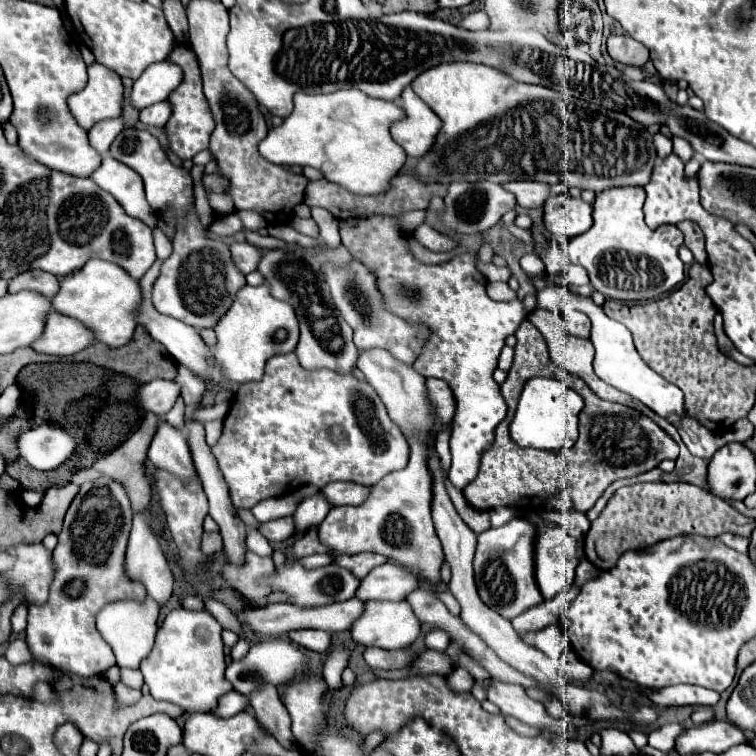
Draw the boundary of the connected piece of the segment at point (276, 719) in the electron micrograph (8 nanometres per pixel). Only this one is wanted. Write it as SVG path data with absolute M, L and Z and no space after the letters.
M259 686L259 690L249 696L249 702L257 714L257 720L275 736L275 740L289 750L295 748L295 740L291 736L291 718L279 698L277 688Z

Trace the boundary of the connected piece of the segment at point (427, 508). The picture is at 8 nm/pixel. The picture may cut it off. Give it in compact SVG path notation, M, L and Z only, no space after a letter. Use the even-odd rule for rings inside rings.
M423 430L409 434L409 464L403 470L387 474L375 486L371 486L371 492L363 504L333 508L318 527L320 542L339 554L383 554L391 562L401 564L403 568L419 574L419 580L439 584L443 550L431 520L433 478L427 466L427 440L429 436Z

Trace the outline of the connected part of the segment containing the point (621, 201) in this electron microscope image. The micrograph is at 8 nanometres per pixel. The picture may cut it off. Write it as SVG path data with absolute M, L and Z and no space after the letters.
M607 188L595 196L593 226L569 240L569 260L581 264L593 288L605 298L643 302L673 290L685 278L685 264L679 258L683 234L677 226L663 224L651 230L643 220L643 188Z

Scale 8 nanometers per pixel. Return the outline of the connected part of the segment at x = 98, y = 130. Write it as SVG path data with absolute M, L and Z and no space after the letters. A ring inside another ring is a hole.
M121 118L97 122L97 124L89 130L89 142L91 142L91 146L93 146L99 154L105 154L105 152L109 150L109 144L115 140L115 136L117 136L121 130L123 130Z

